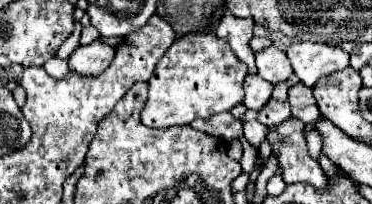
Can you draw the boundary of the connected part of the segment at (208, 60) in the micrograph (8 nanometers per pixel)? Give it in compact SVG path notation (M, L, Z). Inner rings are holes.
M191 33L177 39L159 59L153 77L149 79L149 97L143 107L143 123L147 127L189 125L197 117L211 117L233 109L243 101L243 79L247 65L243 65L225 41L215 35Z

